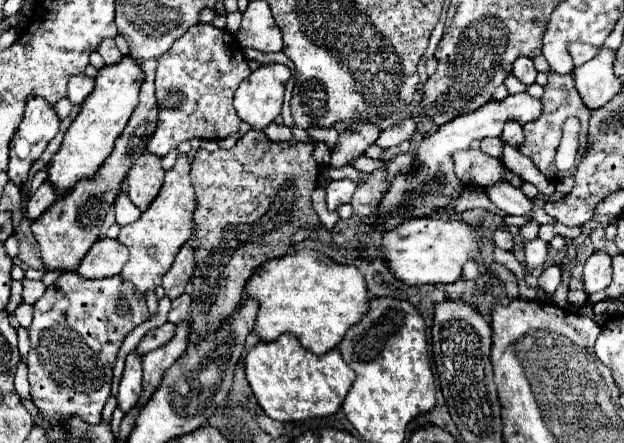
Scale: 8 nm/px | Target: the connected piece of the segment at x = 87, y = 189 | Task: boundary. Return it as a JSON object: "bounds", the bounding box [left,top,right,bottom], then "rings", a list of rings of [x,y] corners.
{"bounds":[32,61,156,271],"rings":[[[138,61],[140,69],[144,71],[144,83],[140,87],[140,103],[134,109],[134,115],[130,117],[128,125],[124,127],[122,135],[116,141],[116,147],[112,155],[106,159],[106,163],[100,167],[98,175],[90,181],[80,181],[66,197],[58,199],[38,221],[32,223],[32,233],[40,245],[40,257],[46,271],[76,271],[88,249],[96,243],[100,235],[100,227],[104,221],[106,211],[114,205],[116,193],[120,189],[120,183],[128,169],[134,165],[134,155],[138,157],[144,153],[154,129],[156,129],[156,87],[154,87],[154,73],[156,73],[156,61]]]}

